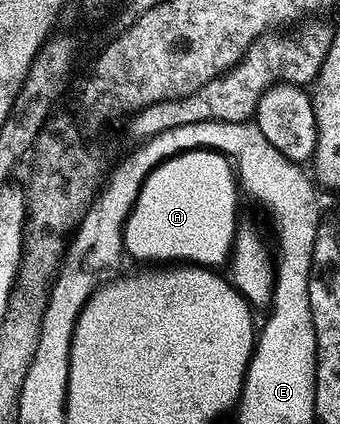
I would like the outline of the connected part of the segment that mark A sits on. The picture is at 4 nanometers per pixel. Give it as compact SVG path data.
M184 151L161 162L148 174L124 224L125 253L140 260L187 262L208 268L225 263L238 229L236 190L231 161L220 151Z

